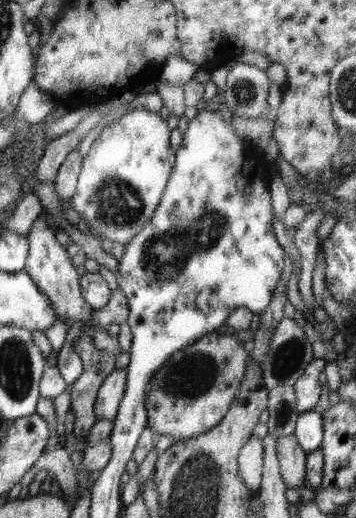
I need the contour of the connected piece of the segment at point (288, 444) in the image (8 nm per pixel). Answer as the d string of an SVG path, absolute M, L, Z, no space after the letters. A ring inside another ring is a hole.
M290 434L278 436L276 450L281 477L290 488L304 488L307 482L306 456L307 452L302 450L297 438Z

